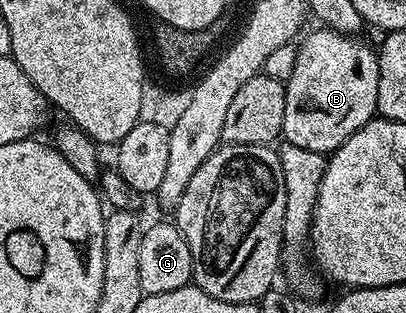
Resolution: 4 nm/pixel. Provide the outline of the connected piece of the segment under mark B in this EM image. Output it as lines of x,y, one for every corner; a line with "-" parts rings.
320,29
324,31
316,31
313,35
305,34
303,36
304,44
299,44
298,61
295,62
294,73
290,73
288,82
284,88
286,93
286,121
284,122
283,142
290,145
298,145
298,149
310,149
327,156
329,153
336,151
348,140
354,133
358,133
358,129
362,129
376,115
376,102
378,101
378,61
376,60
377,52
372,51
364,43
359,43
359,38
351,35
345,35
339,29

